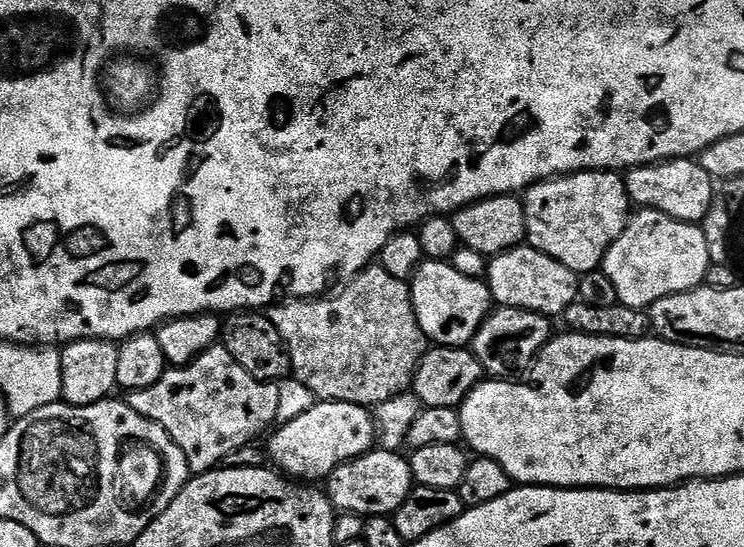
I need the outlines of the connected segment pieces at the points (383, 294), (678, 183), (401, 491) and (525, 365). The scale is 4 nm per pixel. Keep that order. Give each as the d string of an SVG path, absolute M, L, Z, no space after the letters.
M369 266L349 280L352 281L348 289L338 293L333 300L296 298L288 302L292 304L277 303L269 307L266 315L274 322L274 326L278 326L282 342L286 342L292 376L302 382L302 386L310 386L317 401L333 400L375 406L411 389L416 368L428 351L430 342L424 337L422 326L418 326L409 281L393 278L379 266Z
M677 158L661 160L659 164L644 164L631 169L624 176L628 199L637 209L658 210L675 220L687 224L700 224L706 218L712 201L717 199L717 185L712 176L702 170L699 159Z
M373 450L331 472L326 481L326 495L337 513L353 512L356 516L392 516L412 493L412 468L400 452Z
M500 306L484 319L470 347L489 377L516 378L519 372L524 374L531 369L532 361L552 339L552 324L549 317L537 312Z

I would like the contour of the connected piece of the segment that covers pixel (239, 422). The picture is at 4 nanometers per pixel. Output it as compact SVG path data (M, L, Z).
M217 346L206 350L185 368L169 367L168 371L162 374L162 378L154 382L154 386L141 392L127 393L126 402L134 410L138 410L138 414L162 426L162 430L170 434L178 450L186 454L189 473L199 474L221 467L230 453L251 445L256 440L255 436L262 435L264 431L267 433L276 424L279 389L279 383L264 384L246 374L246 370L242 370L242 366L234 362L234 358L225 348Z

